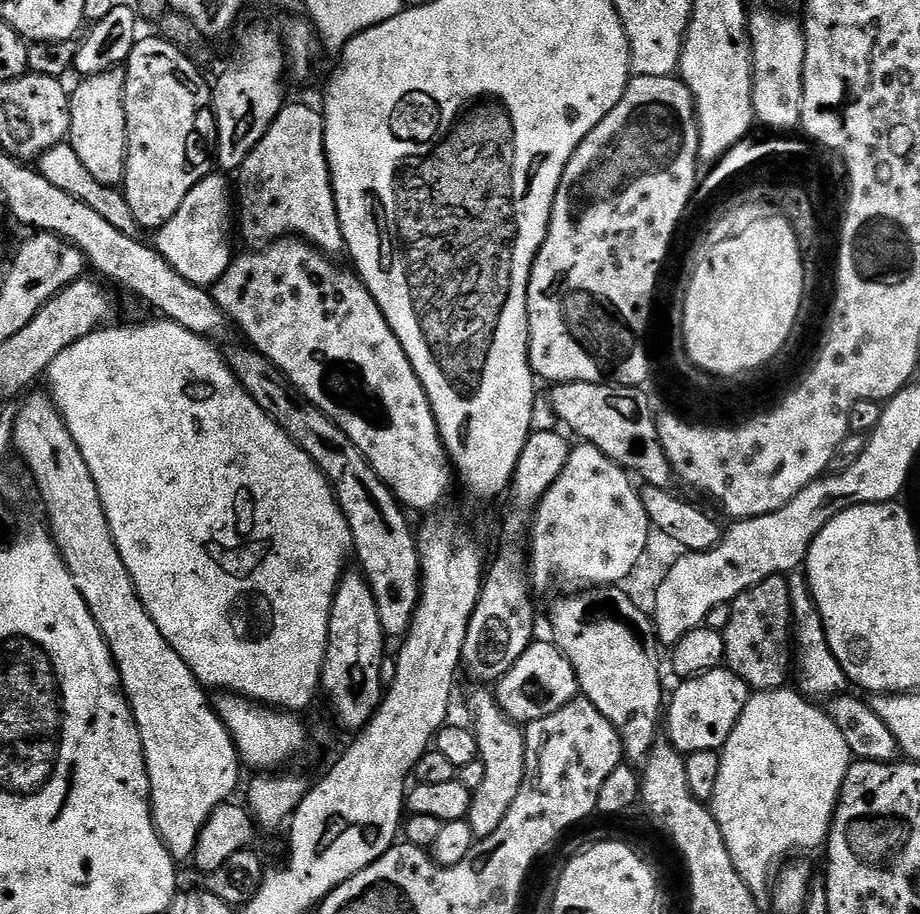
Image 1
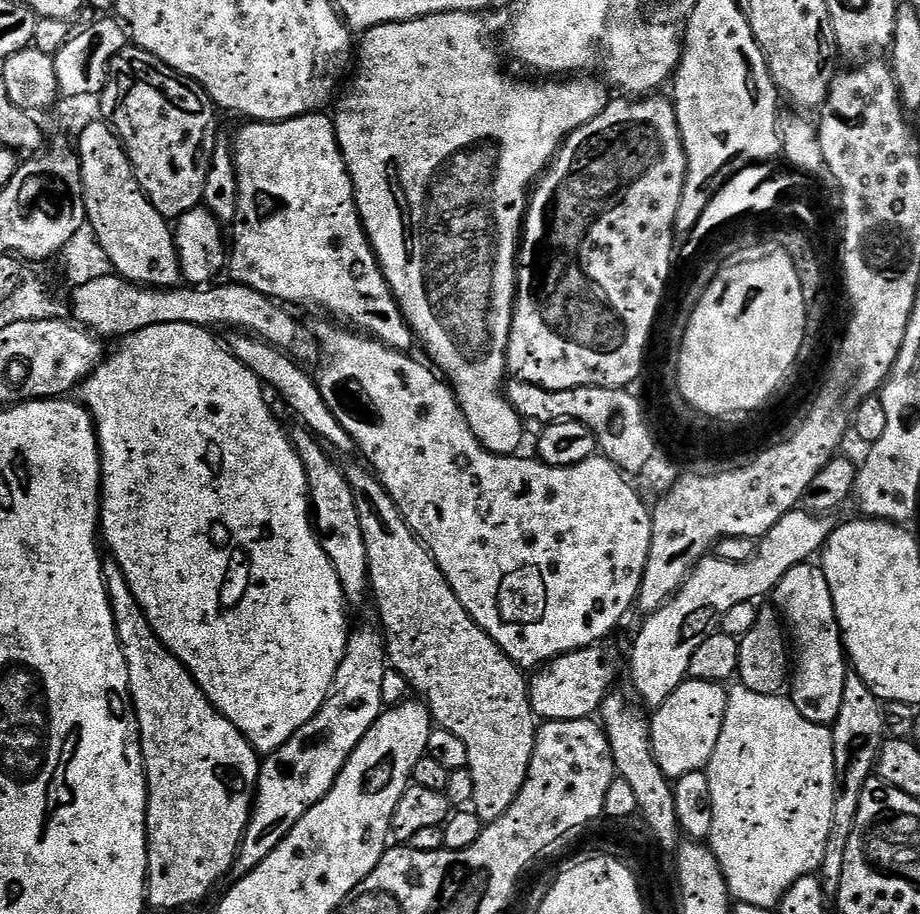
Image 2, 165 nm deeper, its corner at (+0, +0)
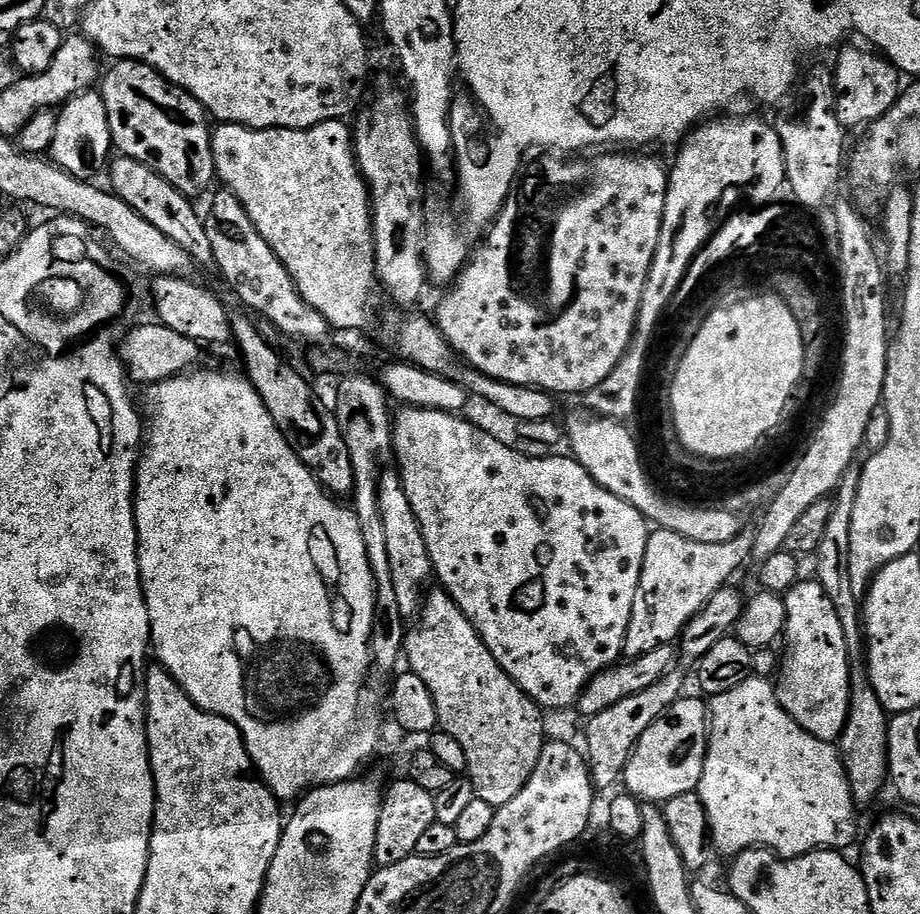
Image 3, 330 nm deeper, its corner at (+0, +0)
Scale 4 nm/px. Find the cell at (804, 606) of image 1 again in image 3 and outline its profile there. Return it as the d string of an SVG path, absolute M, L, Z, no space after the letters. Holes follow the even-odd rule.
M804 578L793 585L784 596L784 605L786 626L782 644L785 644L785 648L778 664L778 679L774 684L776 696L786 714L790 714L790 718L794 718L802 730L814 734L814 738L819 740L839 741L850 710L850 666L846 658L846 634L842 634L842 622L838 622L838 614L830 598L826 598L826 590L822 590L814 578Z

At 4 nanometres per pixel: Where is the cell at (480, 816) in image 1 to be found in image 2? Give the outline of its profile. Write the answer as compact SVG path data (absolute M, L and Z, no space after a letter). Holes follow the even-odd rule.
M363 463L360 464L347 465L344 476L354 494L358 522L362 522L362 534L366 538L370 596L373 601L376 599L387 663L405 679L409 689L428 705L435 727L444 728L455 737L462 738L469 754L467 770L474 782L471 807L480 821L492 824L502 818L506 810L510 810L510 802L514 802L518 790L522 790L530 770L538 717L528 697L529 677L470 618L446 582L442 570L436 565L436 560L404 521L404 515L398 510L394 498L390 498L378 477Z

